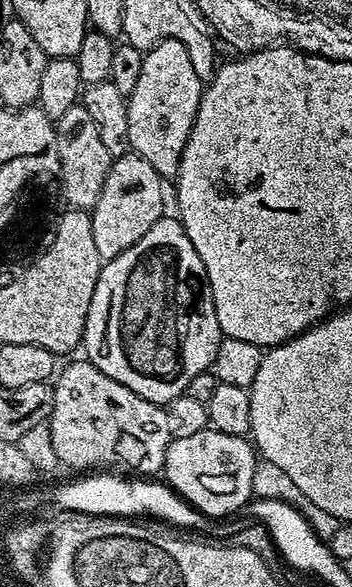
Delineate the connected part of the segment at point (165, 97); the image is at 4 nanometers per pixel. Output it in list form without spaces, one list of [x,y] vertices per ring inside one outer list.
[[[163,40],[144,53],[138,86],[134,86],[134,94],[126,98],[129,142],[131,151],[146,158],[161,178],[175,177],[180,169],[182,154],[192,133],[204,90],[205,85],[198,74],[194,74],[190,50],[186,50],[182,42]]]

